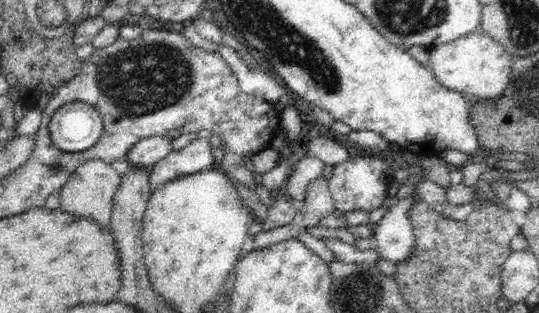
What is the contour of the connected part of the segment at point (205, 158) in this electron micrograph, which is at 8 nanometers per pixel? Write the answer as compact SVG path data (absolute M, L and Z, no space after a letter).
M201 134L193 139L181 151L173 151L163 160L156 162L150 168L149 185L151 192L156 192L162 184L176 180L186 174L194 174L208 170L216 166L215 159L211 154L208 135Z

